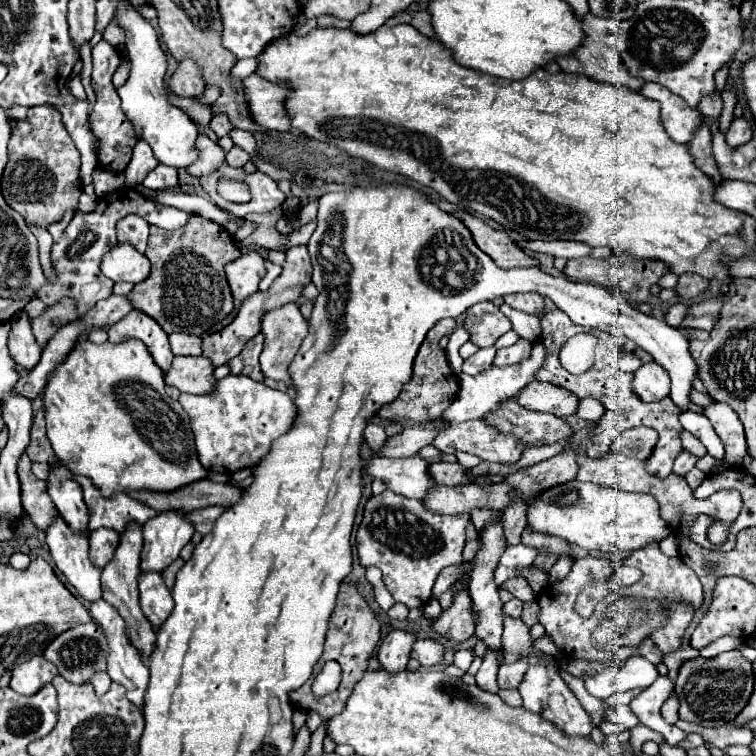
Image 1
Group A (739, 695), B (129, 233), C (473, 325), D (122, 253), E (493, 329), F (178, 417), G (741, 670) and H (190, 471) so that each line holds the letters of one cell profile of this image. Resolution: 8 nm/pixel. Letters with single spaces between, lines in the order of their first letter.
A G
B
C E
D
F H

